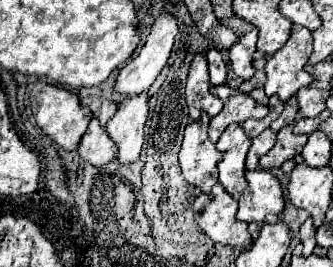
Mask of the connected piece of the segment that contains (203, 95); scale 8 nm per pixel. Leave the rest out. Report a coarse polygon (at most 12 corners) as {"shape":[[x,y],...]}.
{"shape":[[196,54],[186,82],[190,118],[223,108],[210,93],[208,62]]}

